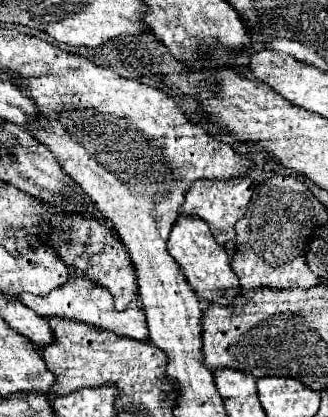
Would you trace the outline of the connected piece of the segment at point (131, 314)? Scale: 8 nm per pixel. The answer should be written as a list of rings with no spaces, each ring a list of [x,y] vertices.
[[[71,279],[71,283],[67,281],[63,287],[53,289],[51,293],[43,295],[43,297],[35,297],[31,293],[21,295],[21,303],[25,303],[29,309],[33,309],[37,315],[41,317],[65,317],[65,319],[73,319],[73,321],[81,321],[81,323],[89,323],[107,331],[113,331],[117,335],[125,335],[131,339],[139,339],[139,341],[147,341],[149,339],[149,331],[147,331],[147,323],[145,323],[145,315],[139,303],[131,303],[125,311],[117,311],[113,307],[113,297],[107,289],[103,287],[95,287],[95,283],[89,283],[87,279]]]

